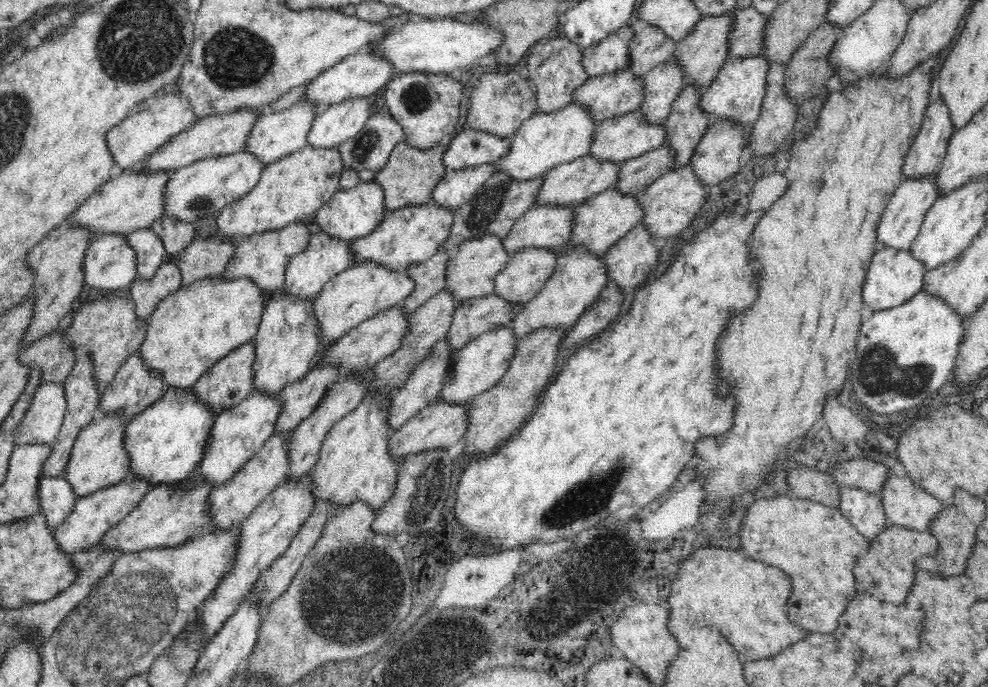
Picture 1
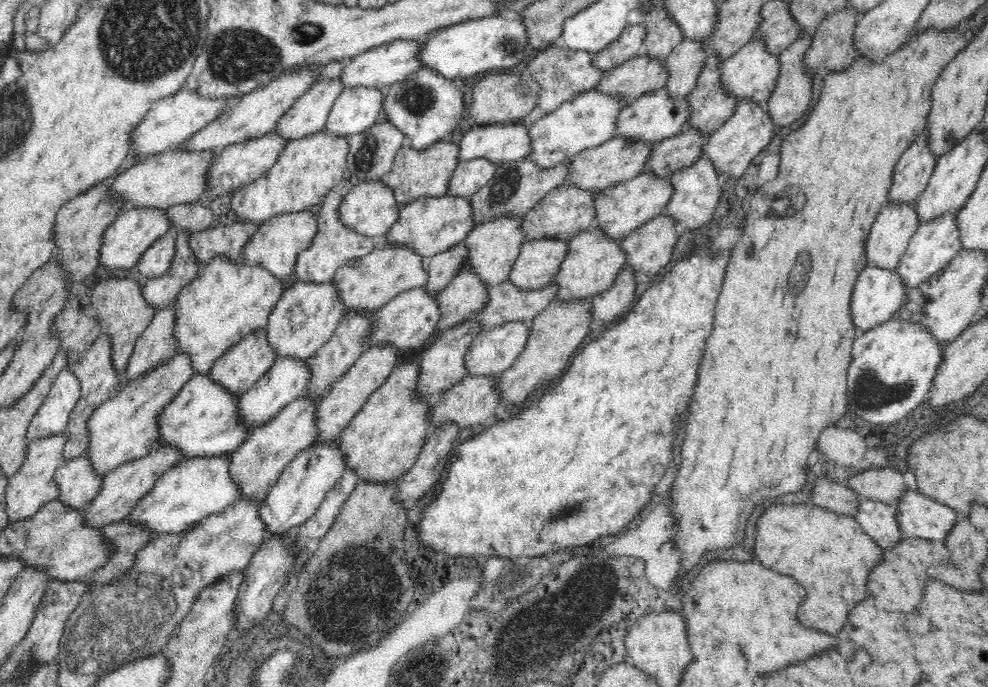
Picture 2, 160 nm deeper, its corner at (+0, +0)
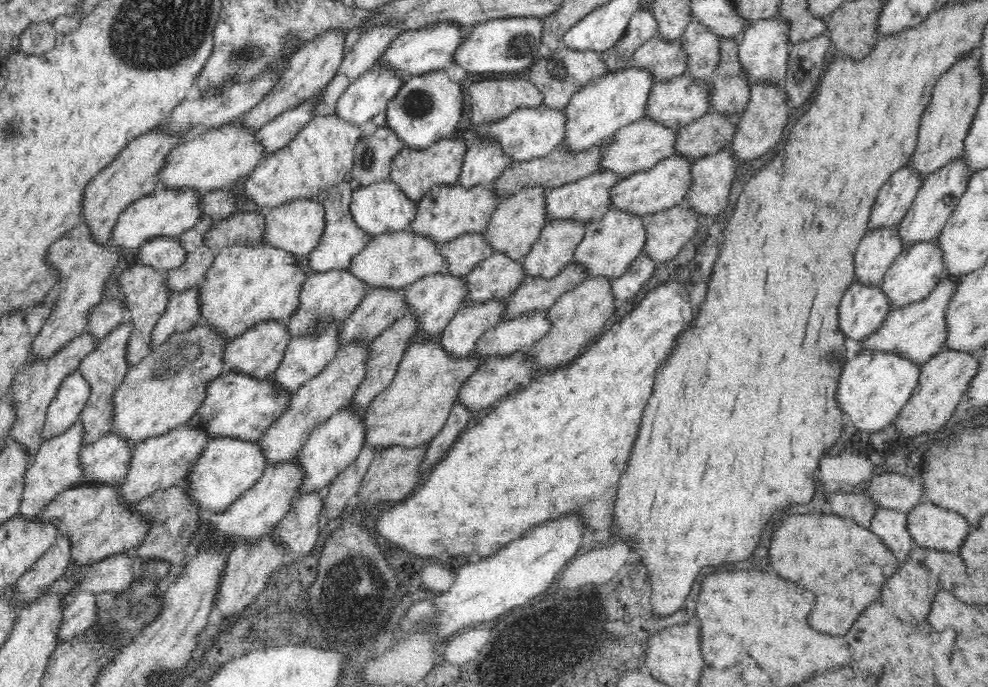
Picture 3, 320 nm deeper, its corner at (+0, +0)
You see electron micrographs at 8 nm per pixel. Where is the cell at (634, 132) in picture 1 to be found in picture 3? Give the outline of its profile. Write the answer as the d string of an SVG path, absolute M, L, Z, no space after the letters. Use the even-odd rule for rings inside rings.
M688 72L668 80L654 82L645 108L645 118L679 130L712 110L710 109L710 85L708 82L698 82Z

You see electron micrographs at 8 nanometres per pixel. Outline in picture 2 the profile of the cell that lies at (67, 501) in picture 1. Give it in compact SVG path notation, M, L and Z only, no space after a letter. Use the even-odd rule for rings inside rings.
M83 455L79 459L65 460L56 472L55 481L62 490L60 501L84 510L101 491L103 476L93 471L93 464Z

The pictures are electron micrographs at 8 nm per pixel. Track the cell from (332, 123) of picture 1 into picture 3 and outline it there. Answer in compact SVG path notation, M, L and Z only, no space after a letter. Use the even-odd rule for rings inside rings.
M371 66L338 98L335 113L346 123L359 127L380 110L387 109L405 81L395 70Z

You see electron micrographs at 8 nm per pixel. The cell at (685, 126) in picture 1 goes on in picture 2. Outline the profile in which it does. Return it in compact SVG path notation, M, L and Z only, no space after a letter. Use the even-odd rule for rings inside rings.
M708 54L696 88L688 96L690 126L709 135L736 112L738 101L721 88L721 64L716 54Z

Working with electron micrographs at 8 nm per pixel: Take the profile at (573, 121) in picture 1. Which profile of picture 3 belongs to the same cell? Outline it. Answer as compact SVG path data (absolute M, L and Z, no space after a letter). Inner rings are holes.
M641 66L626 68L603 74L598 79L592 79L585 84L565 106L565 139L563 150L580 152L596 144L606 142L622 127L645 118L645 108L649 93L656 82L651 70Z

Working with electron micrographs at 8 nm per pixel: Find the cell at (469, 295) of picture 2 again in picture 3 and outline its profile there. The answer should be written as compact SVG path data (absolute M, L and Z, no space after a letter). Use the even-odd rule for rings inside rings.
M493 251L464 277L469 290L464 304L506 300L525 277L520 259L512 260Z

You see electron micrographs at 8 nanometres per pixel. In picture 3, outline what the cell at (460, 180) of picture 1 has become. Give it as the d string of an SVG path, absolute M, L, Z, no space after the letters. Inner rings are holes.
M475 138L467 148L459 176L459 183L466 188L491 184L513 163L500 143L492 138Z

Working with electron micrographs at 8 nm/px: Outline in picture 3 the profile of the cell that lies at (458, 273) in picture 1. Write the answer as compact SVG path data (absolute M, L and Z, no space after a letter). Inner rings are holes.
M544 187L524 188L522 192L501 200L492 213L487 228L483 231L493 251L512 260L522 260L529 254L529 250L539 239L542 229L548 224L548 219L545 218L545 196L548 190Z

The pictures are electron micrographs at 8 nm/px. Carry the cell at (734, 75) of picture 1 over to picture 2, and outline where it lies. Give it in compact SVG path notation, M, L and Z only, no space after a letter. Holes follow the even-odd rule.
M753 39L740 48L736 54L723 60L721 64L721 88L726 95L731 95L737 100L751 99L754 103L764 104L775 91L780 71L779 55L768 52L764 42L757 42Z

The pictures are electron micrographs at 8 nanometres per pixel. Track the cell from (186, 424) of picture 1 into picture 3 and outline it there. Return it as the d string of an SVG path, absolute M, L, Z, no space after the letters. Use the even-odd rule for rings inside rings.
M224 372L206 385L205 399L189 422L200 427L212 439L232 438L242 441L260 440L265 430L289 407L292 393L279 390L269 380L254 379L250 375Z

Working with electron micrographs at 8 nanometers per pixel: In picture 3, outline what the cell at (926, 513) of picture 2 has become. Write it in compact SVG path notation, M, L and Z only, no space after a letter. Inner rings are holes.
M926 501L907 514L909 534L918 547L958 553L969 535L969 522L957 512Z

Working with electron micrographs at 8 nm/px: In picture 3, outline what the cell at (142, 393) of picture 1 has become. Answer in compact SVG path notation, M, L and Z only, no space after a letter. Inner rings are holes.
M199 284L169 296L166 312L152 331L153 350L171 335L190 330L201 321L201 301L198 299Z

